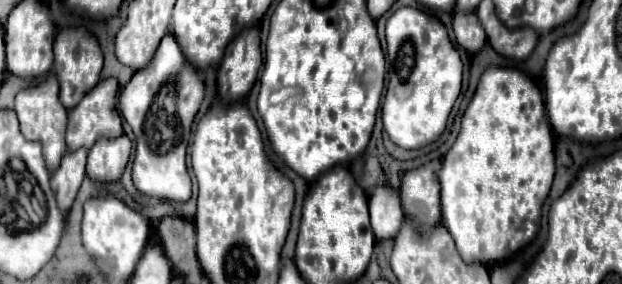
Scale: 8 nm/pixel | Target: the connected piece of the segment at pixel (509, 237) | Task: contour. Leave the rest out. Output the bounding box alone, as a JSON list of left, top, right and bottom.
[440,67,554,265]

